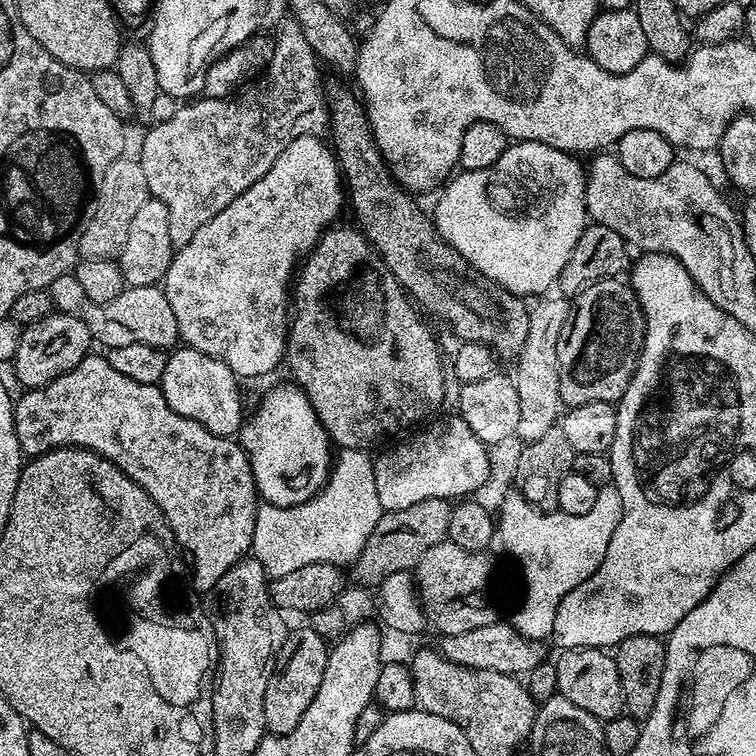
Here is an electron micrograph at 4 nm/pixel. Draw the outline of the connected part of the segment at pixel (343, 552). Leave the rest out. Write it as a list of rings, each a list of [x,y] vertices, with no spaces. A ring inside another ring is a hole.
[[[340,448],[328,473],[328,481],[313,500],[283,508],[261,503],[254,518],[251,555],[275,578],[294,574],[310,562],[351,565],[360,556],[382,511],[378,502],[378,486],[374,486],[374,460],[362,449]]]

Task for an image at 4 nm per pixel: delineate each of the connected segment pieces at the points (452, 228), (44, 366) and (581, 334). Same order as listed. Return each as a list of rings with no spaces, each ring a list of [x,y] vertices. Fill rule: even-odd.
[[[521,140],[509,143],[508,149],[504,151],[502,158],[498,158],[498,162],[494,162],[494,166],[473,172],[461,171],[459,174],[453,175],[443,185],[442,191],[439,193],[439,195],[441,194],[440,201],[436,204],[436,216],[434,212],[437,232],[447,244],[451,244],[456,249],[458,254],[462,254],[462,258],[466,258],[468,264],[480,271],[486,278],[493,280],[494,283],[502,285],[507,292],[512,292],[521,298],[529,298],[528,296],[536,298],[547,293],[549,291],[547,288],[551,289],[557,283],[559,275],[562,274],[563,267],[569,261],[570,254],[574,253],[574,248],[585,230],[586,221],[589,219],[588,208],[584,204],[586,168],[583,163],[580,165],[576,160],[579,159],[573,153],[563,152],[554,146],[546,146],[542,142]]]
[[[53,310],[46,318],[33,324],[23,325],[20,333],[16,356],[13,357],[10,368],[16,371],[16,380],[21,384],[21,389],[41,388],[54,378],[58,378],[66,370],[74,370],[82,358],[89,355],[94,341],[86,328],[86,323],[78,317],[68,313]]]
[[[611,278],[594,281],[580,290],[575,297],[571,317],[561,332],[557,348],[558,386],[560,398],[565,405],[585,404],[606,400],[619,402],[640,357],[640,347],[644,344],[644,311],[636,293],[623,279]]]

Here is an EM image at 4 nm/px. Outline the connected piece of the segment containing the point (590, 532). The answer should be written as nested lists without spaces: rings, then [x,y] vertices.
[[[614,486],[600,489],[598,499],[587,514],[566,514],[559,510],[544,512],[536,509],[517,490],[510,490],[498,512],[498,540],[520,563],[522,580],[564,580],[564,593],[582,586],[606,558],[606,546],[618,530],[622,518],[622,494]]]

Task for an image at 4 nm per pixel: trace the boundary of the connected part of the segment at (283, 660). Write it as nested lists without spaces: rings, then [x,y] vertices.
[[[310,626],[293,627],[282,646],[276,651],[276,659],[266,682],[266,729],[271,735],[285,736],[294,730],[294,726],[306,714],[318,686],[322,686],[322,674],[326,674],[326,662],[330,651],[329,641],[324,640]]]

